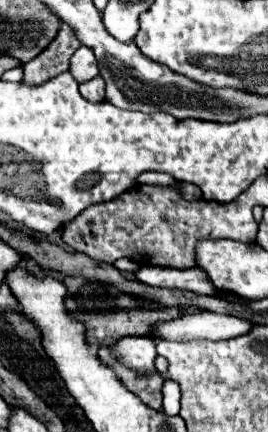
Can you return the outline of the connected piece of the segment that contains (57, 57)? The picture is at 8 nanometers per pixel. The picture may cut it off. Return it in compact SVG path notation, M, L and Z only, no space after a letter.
M61 24L59 34L51 42L51 46L47 50L43 50L43 54L33 58L31 62L23 64L23 70L25 70L23 82L43 84L43 82L59 76L61 72L67 72L69 60L79 46L81 46L81 42L75 36L75 32L71 30L71 26Z

